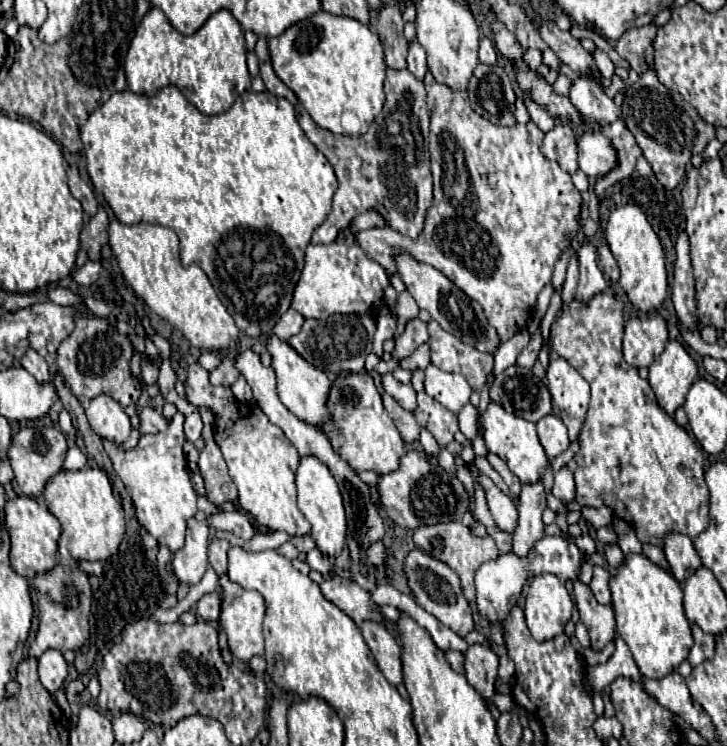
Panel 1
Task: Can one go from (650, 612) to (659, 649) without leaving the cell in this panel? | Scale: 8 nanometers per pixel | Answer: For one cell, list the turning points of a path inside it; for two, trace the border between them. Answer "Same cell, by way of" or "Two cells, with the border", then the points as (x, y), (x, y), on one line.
Same cell, by way of (656, 643)

